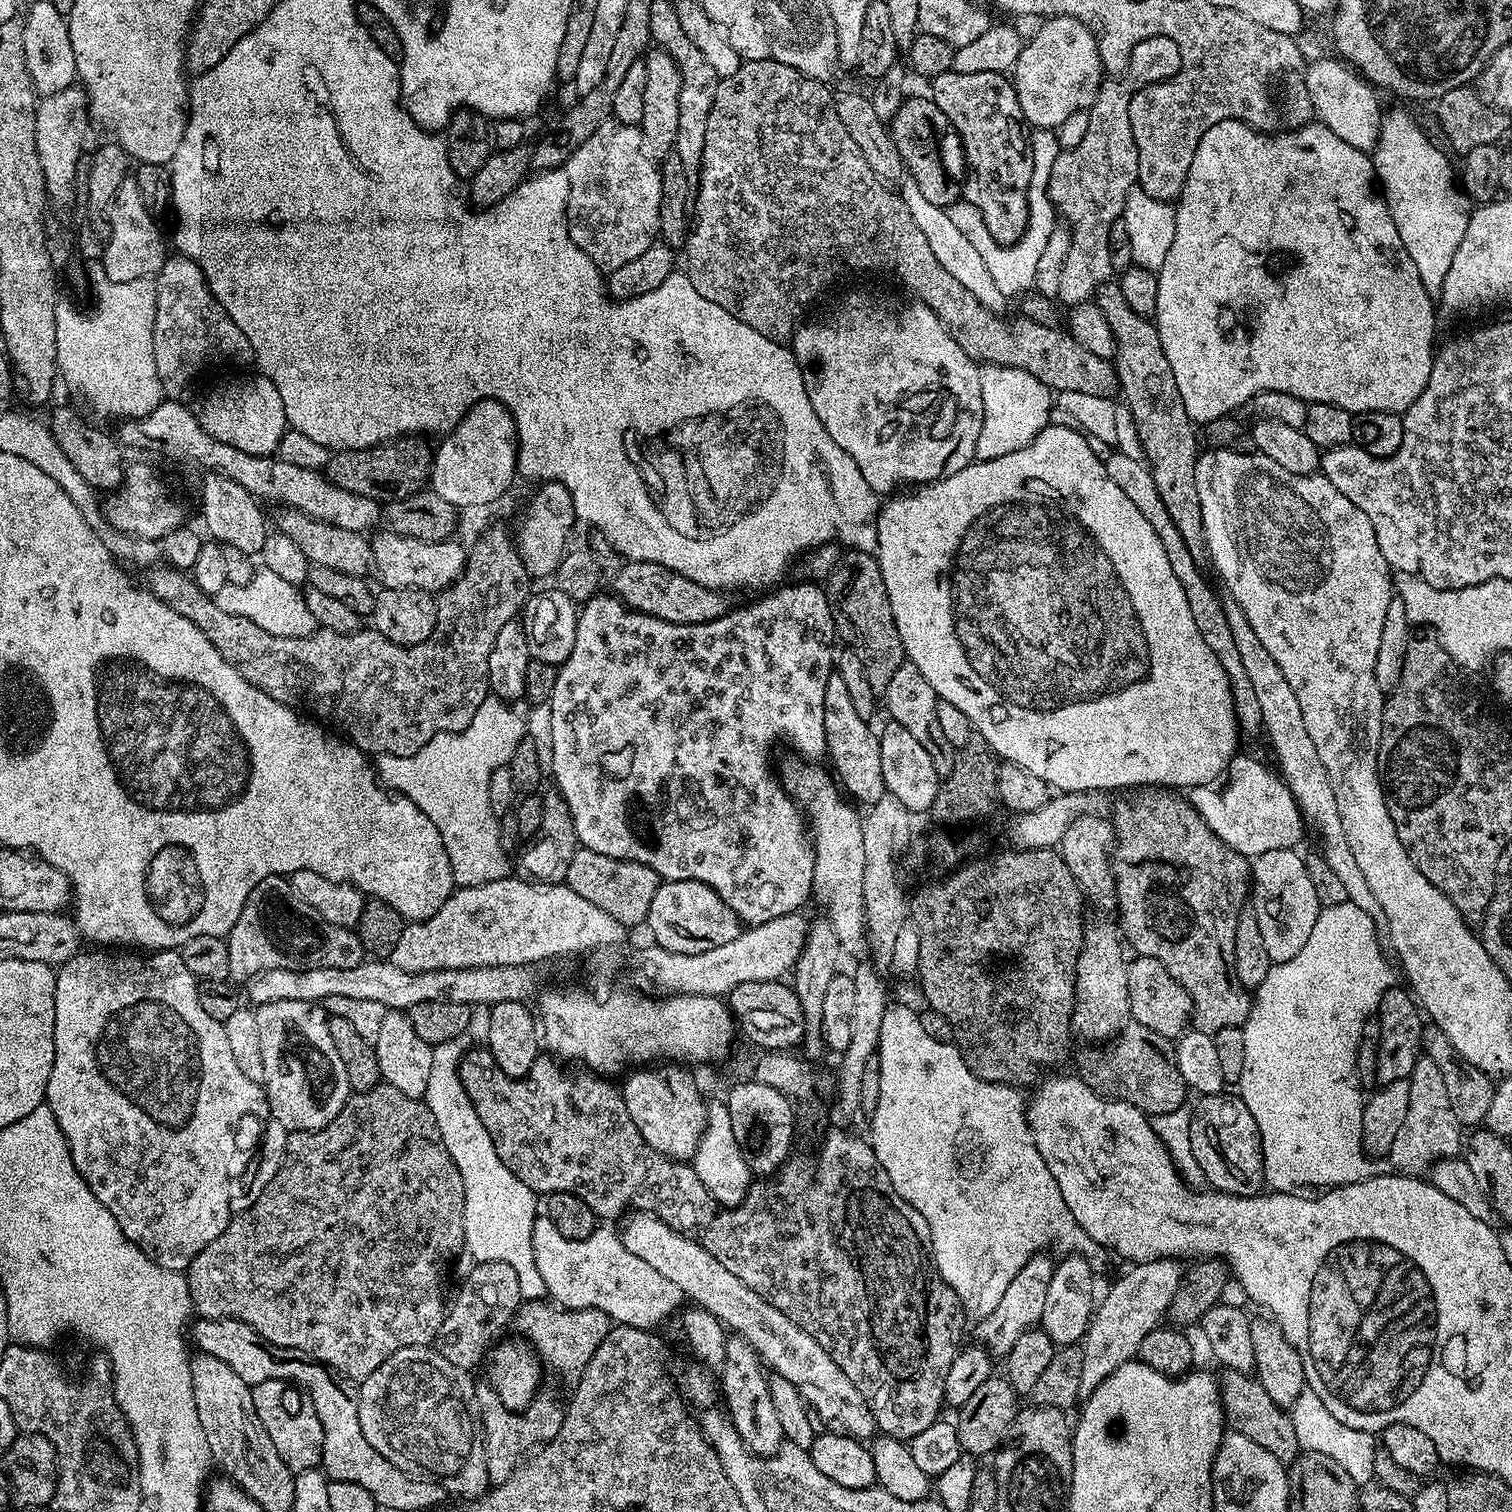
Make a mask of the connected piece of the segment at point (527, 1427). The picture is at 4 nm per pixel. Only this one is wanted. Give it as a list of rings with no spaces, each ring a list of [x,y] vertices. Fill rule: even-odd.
[[[488,1386],[477,1387],[474,1396],[477,1401],[480,1399],[480,1404],[484,1407],[484,1413],[479,1413],[478,1420],[482,1425],[488,1479],[493,1485],[499,1486],[514,1474],[514,1470],[520,1467],[522,1461],[533,1449],[554,1439],[564,1421],[566,1408],[554,1397],[540,1394],[523,1412],[509,1412],[500,1400],[500,1395]]]

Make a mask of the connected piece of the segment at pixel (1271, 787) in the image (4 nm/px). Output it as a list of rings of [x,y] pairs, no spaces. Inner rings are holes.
[[[1244,760],[1240,768],[1245,776],[1234,777],[1228,788],[1221,790],[1220,796],[1208,786],[1191,789],[1192,807],[1198,810],[1219,840],[1244,856],[1255,858],[1266,854],[1266,850],[1295,849],[1306,833],[1306,821],[1292,791],[1279,775],[1271,776],[1256,760]]]

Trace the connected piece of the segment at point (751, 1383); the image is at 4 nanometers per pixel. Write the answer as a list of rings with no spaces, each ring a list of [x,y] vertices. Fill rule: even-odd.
[[[738,1335],[728,1338],[725,1348],[725,1364],[719,1373],[719,1389],[722,1391],[722,1400],[724,1396],[723,1407],[727,1419],[736,1428],[748,1451],[755,1456],[772,1456],[785,1443],[785,1439],[782,1425],[778,1422],[778,1413],[774,1410],[774,1402],[770,1399],[765,1365],[755,1350]]]

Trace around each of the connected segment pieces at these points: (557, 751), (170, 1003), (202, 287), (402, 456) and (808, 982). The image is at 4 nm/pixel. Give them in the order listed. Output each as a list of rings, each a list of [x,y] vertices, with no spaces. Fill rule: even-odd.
[[[803,582],[804,584],[788,584],[785,588],[780,588],[777,592],[772,592],[769,596],[764,596],[761,600],[756,600],[753,604],[748,604],[745,608],[737,610],[729,610],[725,616],[717,620],[711,620],[705,624],[675,624],[674,622],[666,622],[657,616],[648,616],[645,612],[633,612],[619,596],[615,594],[601,594],[591,596],[590,599],[583,601],[582,607],[578,612],[578,630],[576,631],[576,641],[574,642],[574,650],[570,654],[570,658],[564,664],[559,665],[557,674],[557,682],[554,684],[554,690],[550,699],[553,710],[553,738],[550,747],[552,753],[552,776],[556,779],[555,787],[563,796],[566,806],[572,815],[574,822],[574,830],[576,831],[576,839],[579,847],[589,848],[598,854],[606,854],[610,858],[618,858],[619,860],[639,860],[640,863],[650,866],[650,870],[654,870],[659,874],[661,881],[669,880],[693,880],[694,882],[702,882],[706,886],[710,886],[722,898],[722,902],[726,902],[726,906],[730,906],[730,910],[734,910],[734,914],[745,925],[761,924],[762,922],[770,922],[772,918],[782,918],[791,912],[800,912],[803,904],[807,902],[808,896],[813,895],[812,883],[814,882],[814,866],[816,865],[815,851],[810,847],[810,836],[806,831],[806,820],[802,815],[801,809],[795,800],[784,790],[784,785],[780,783],[775,775],[768,773],[768,748],[772,748],[776,744],[776,740],[789,740],[794,747],[797,748],[799,755],[804,758],[820,758],[826,752],[826,734],[824,733],[824,703],[826,702],[826,682],[834,674],[834,651],[832,652],[832,640],[836,636],[836,623],[832,617],[832,606],[830,596],[820,589],[821,585],[816,582]],[[720,644],[740,644],[740,660],[732,652],[727,652]]]
[[[81,950],[76,953],[74,958],[70,958],[66,963],[59,965],[58,975],[56,977],[56,989],[54,990],[54,1066],[50,1070],[50,1082],[46,1086],[46,1103],[48,1109],[54,1114],[54,1118],[58,1122],[58,1126],[62,1130],[62,1134],[68,1139],[68,1149],[72,1155],[74,1166],[78,1170],[80,1177],[86,1182],[86,1186],[94,1194],[94,1198],[98,1198],[98,1202],[102,1202],[102,1206],[106,1210],[110,1210],[110,1214],[114,1214],[114,1218],[118,1222],[118,1226],[122,1230],[122,1234],[126,1234],[126,1238],[130,1242],[134,1242],[138,1247],[152,1259],[158,1266],[162,1266],[168,1272],[184,1272],[190,1266],[190,1262],[200,1253],[203,1248],[210,1246],[210,1242],[214,1242],[214,1238],[218,1238],[218,1234],[222,1234],[222,1230],[226,1230],[228,1221],[234,1212],[234,1191],[232,1192],[232,1167],[236,1164],[236,1127],[243,1122],[247,1116],[264,1116],[269,1115],[268,1098],[264,1094],[261,1081],[246,1078],[246,1074],[242,1074],[238,1062],[234,1059],[234,1054],[230,1051],[230,1041],[226,1038],[226,1030],[221,1021],[210,1018],[210,1014],[206,1014],[206,1010],[202,1010],[202,1006],[198,1003],[198,990],[196,989],[196,976],[190,974],[190,970],[186,970],[186,962],[182,962],[179,951],[176,950],[156,950],[151,954],[136,954],[140,956],[123,956],[120,950],[92,950],[96,952],[87,952]]]
[[[169,255],[160,271],[156,273],[156,309],[154,310],[154,366],[158,366],[158,378],[169,400],[180,400],[183,392],[192,384],[192,379],[211,364],[253,363],[252,347],[242,330],[226,314],[226,310],[214,298],[204,281],[204,272],[189,256]]]
[[[415,435],[385,442],[364,450],[336,450],[328,457],[326,475],[328,481],[342,490],[350,490],[377,502],[404,500],[425,491],[432,472],[433,449],[428,449],[424,438]]]
[[[820,918],[816,921],[813,919],[808,926],[804,950],[798,958],[794,975],[790,980],[792,987],[796,989],[798,1006],[802,1006],[802,1018],[804,1019],[802,1049],[804,1048],[805,1052],[803,1055],[812,1062],[816,1062],[816,1059],[822,1054],[825,1055],[826,1052],[822,1035],[822,1005],[826,998],[826,989],[838,976],[836,967],[840,964],[840,948],[842,949],[842,942],[827,918]]]

